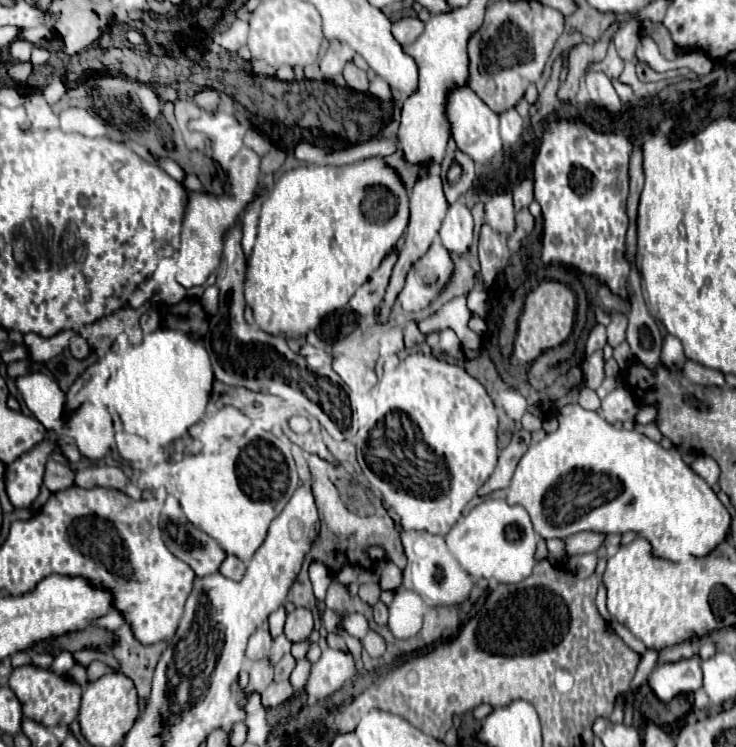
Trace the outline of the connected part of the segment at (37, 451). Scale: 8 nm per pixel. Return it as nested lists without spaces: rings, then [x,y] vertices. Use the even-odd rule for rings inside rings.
[[[44,440],[42,444],[34,446],[30,452],[22,454],[18,460],[6,466],[6,494],[14,508],[28,508],[36,500],[42,486],[44,464],[52,448],[54,442]]]

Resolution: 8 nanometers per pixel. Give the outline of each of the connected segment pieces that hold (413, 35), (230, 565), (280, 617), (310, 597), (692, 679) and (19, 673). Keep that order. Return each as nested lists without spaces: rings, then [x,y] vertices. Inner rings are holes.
[[[402,18],[398,22],[394,22],[394,38],[402,44],[402,46],[408,46],[408,44],[414,44],[422,32],[424,32],[424,22],[420,18]]]
[[[228,556],[220,568],[220,573],[225,577],[240,581],[245,573],[245,565],[236,558],[236,556]]]
[[[280,606],[278,610],[274,610],[270,616],[268,616],[268,624],[270,624],[270,634],[272,638],[284,634],[284,624],[286,624],[286,608]]]
[[[306,570],[300,572],[300,576],[296,578],[296,582],[292,584],[292,594],[288,594],[288,600],[296,606],[304,606],[304,608],[312,608],[314,604],[314,594],[312,594],[312,586],[308,580]]]
[[[698,654],[690,658],[680,658],[674,662],[666,662],[654,668],[650,674],[650,688],[658,696],[660,702],[670,702],[678,694],[694,692],[702,686],[702,660]]]
[[[32,664],[14,668],[8,686],[14,690],[16,698],[22,704],[22,712],[26,718],[36,720],[44,726],[68,726],[80,710],[80,698],[82,698],[82,688],[74,682],[70,682],[64,676],[58,676],[54,672],[50,672],[48,668],[38,668]]]

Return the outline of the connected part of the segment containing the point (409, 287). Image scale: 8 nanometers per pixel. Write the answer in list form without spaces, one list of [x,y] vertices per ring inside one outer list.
[[[436,238],[428,252],[416,260],[406,276],[406,284],[398,294],[398,302],[406,312],[424,310],[444,288],[452,276],[452,260],[448,250]]]

